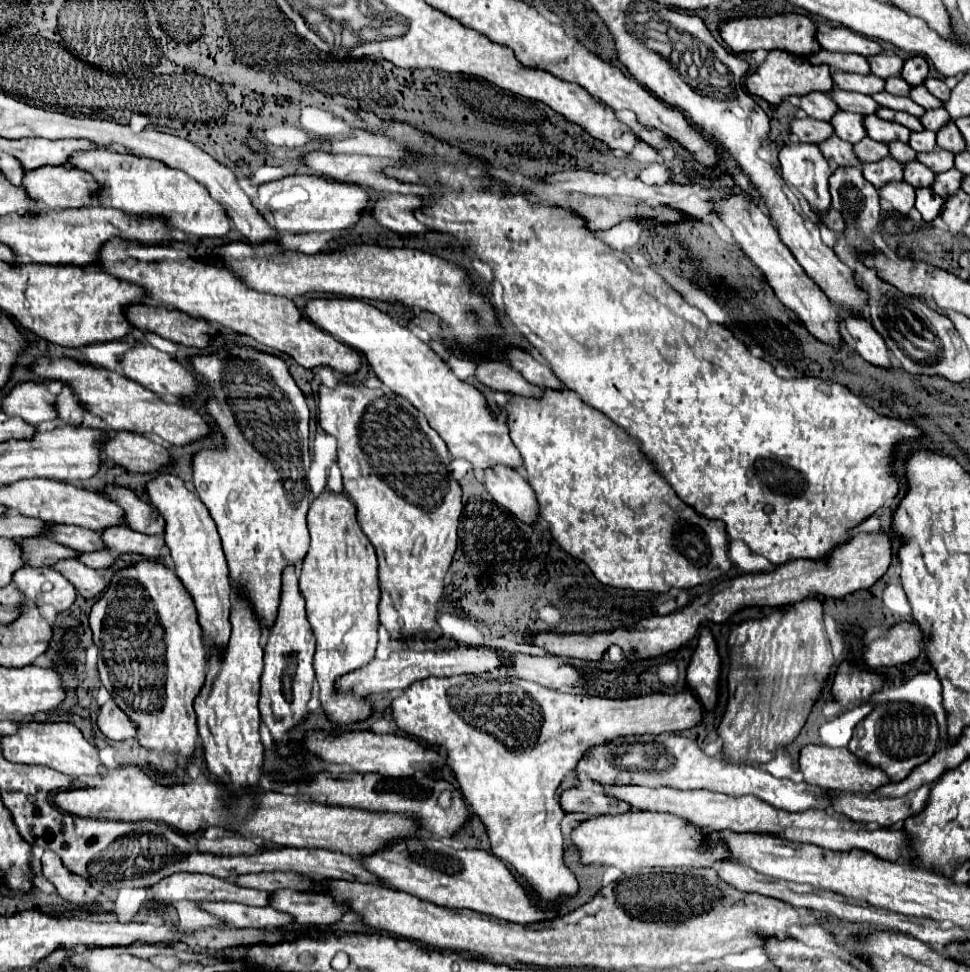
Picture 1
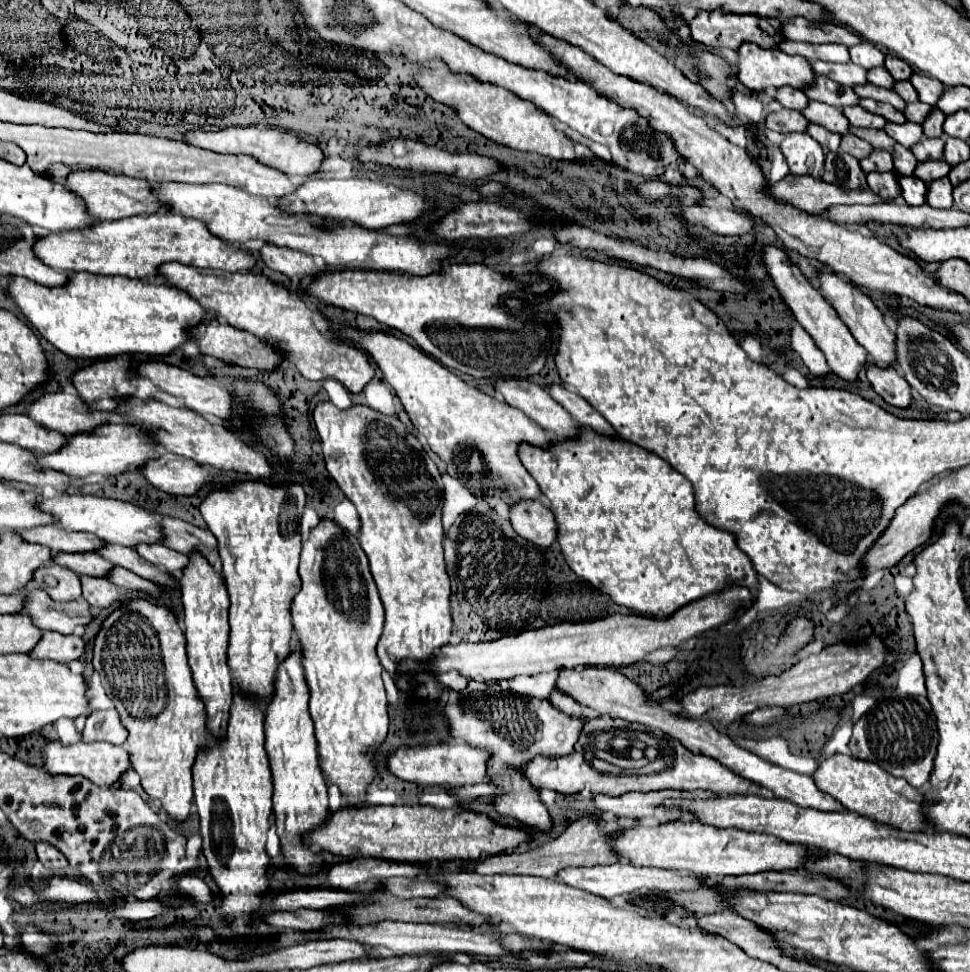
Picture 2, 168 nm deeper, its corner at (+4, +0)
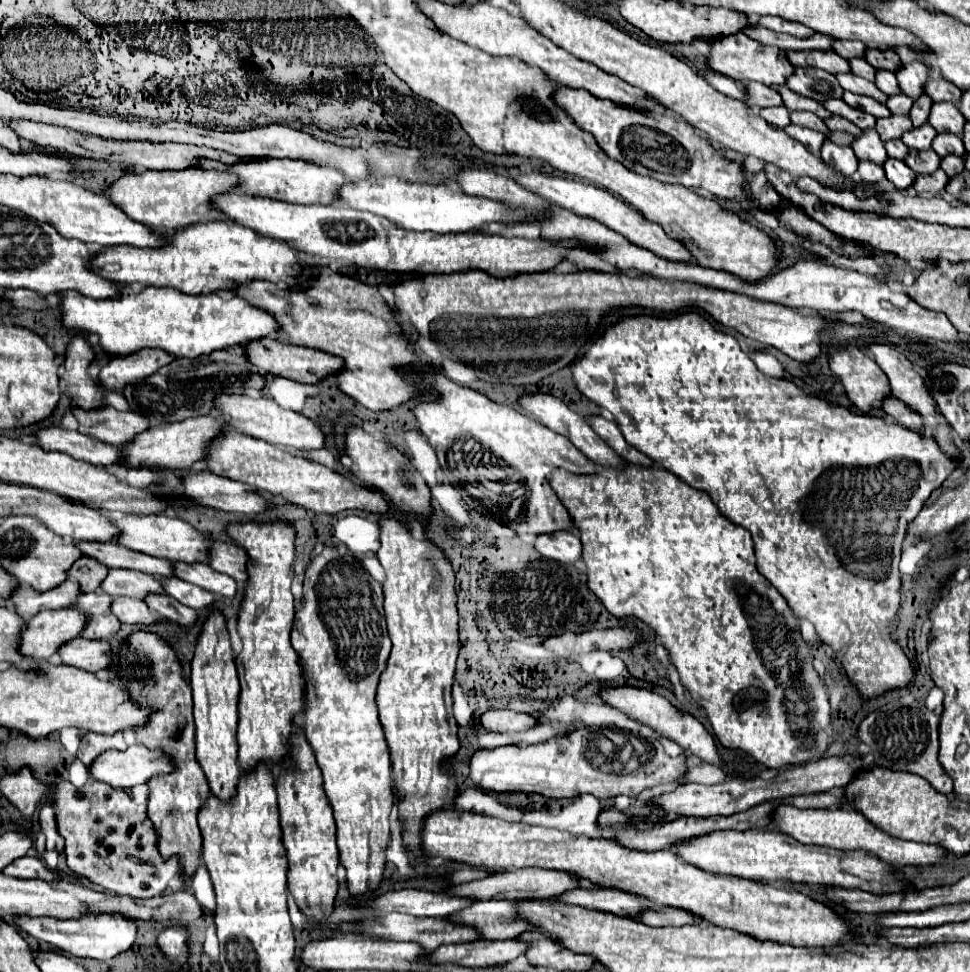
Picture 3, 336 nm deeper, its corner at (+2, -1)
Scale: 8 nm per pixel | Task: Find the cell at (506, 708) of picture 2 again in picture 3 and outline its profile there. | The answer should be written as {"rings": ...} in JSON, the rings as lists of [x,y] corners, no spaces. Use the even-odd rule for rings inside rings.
{"rings":[[[491,709],[487,711],[483,717],[481,717],[481,723],[485,729],[489,731],[499,731],[499,733],[505,733],[505,731],[523,731],[523,729],[529,729],[533,727],[537,721],[525,713],[517,713],[517,711],[509,711],[509,709]]]}

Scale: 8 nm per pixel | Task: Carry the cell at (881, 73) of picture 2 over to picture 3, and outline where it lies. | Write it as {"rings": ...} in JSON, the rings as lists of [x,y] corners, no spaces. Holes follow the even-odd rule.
{"rings":[[[851,57],[847,59],[849,61],[849,67],[851,67],[851,73],[857,75],[857,77],[863,77],[867,81],[873,81],[875,77],[875,69],[863,59],[863,57]]]}

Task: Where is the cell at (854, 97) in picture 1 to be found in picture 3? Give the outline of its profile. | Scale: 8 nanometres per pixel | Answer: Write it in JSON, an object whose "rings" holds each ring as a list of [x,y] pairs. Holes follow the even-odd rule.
{"rings":[[[795,67],[793,75],[787,77],[785,85],[803,95],[803,97],[811,97],[815,101],[827,101],[831,97],[837,97],[841,99],[841,85],[837,85],[837,79],[827,73],[827,71],[821,71],[821,69],[815,69],[815,67]]]}

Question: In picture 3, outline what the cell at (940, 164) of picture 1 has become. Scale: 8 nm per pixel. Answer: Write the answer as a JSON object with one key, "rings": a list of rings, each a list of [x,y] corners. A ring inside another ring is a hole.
{"rings":[[[927,123],[927,125],[913,127],[913,129],[905,131],[905,133],[901,135],[901,141],[903,141],[907,147],[913,147],[913,149],[929,149],[935,135],[937,135],[937,131]]]}

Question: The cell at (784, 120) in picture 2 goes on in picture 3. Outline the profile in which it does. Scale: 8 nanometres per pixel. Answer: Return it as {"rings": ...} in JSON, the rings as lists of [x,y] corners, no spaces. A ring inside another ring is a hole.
{"rings":[[[765,107],[759,113],[773,129],[783,129],[785,125],[789,125],[789,111],[785,107]]]}

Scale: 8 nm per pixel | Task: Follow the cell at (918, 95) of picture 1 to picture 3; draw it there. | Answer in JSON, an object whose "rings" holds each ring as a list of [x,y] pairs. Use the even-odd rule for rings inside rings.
{"rings":[[[879,69],[877,71],[877,77],[875,77],[875,85],[887,93],[887,95],[893,95],[893,93],[899,93],[897,89],[897,79],[895,79],[895,73],[891,71],[885,71],[885,69]]]}

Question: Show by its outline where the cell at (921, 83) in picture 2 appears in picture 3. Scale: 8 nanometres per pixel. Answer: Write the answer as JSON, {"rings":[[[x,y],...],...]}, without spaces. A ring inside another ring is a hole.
{"rings":[[[913,59],[909,63],[901,63],[901,67],[895,71],[897,83],[901,93],[907,97],[919,97],[921,95],[921,85],[927,81],[927,69],[921,65],[921,61]]]}

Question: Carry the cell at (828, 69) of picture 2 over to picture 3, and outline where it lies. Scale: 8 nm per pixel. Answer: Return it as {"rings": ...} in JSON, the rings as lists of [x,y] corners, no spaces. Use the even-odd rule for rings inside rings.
{"rings":[[[787,49],[785,57],[793,65],[813,65],[817,69],[825,69],[829,73],[849,73],[849,63],[833,53],[831,49],[805,49],[805,51],[793,51]]]}

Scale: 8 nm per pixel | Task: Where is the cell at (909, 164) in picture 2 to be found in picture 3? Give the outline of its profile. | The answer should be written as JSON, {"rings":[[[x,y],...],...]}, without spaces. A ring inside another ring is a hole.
{"rings":[[[893,139],[893,141],[885,141],[885,149],[887,149],[887,155],[889,157],[895,157],[895,159],[905,159],[905,153],[907,153],[907,147],[903,141],[899,139]]]}

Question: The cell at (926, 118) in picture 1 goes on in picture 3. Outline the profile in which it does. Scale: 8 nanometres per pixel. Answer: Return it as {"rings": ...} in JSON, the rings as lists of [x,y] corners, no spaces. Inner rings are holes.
{"rings":[[[891,95],[889,99],[887,99],[887,109],[891,111],[891,113],[897,113],[897,115],[909,115],[909,105],[913,103],[913,99],[909,99],[909,97],[905,97],[905,95]]]}

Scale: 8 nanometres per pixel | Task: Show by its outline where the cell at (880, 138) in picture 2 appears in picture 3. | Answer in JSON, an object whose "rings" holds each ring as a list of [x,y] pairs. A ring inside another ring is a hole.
{"rings":[[[831,115],[829,119],[823,119],[823,123],[827,125],[829,131],[849,131],[853,135],[857,135],[861,129],[857,129],[857,125],[853,125],[851,121],[845,121],[843,117],[837,117],[837,115]]]}

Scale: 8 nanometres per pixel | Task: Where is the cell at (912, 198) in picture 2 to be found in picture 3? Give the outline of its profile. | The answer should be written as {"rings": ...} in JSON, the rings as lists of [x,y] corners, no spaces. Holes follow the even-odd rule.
{"rings":[[[887,159],[883,165],[883,171],[885,171],[885,177],[899,189],[907,189],[911,183],[913,183],[913,177],[915,173],[903,163],[903,161],[897,161],[897,159]]]}

